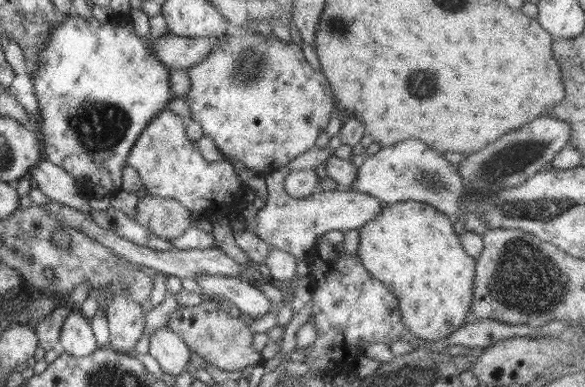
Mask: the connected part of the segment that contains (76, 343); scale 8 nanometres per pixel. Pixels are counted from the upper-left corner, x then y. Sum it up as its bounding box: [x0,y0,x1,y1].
[59,308,98,356]

